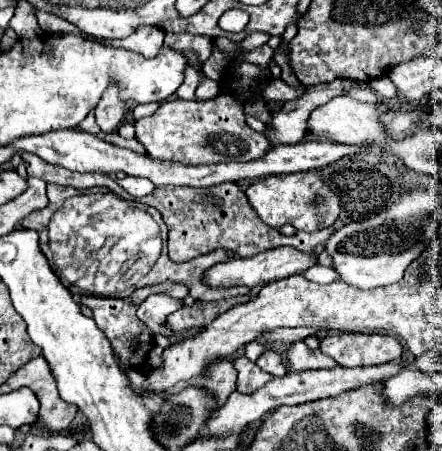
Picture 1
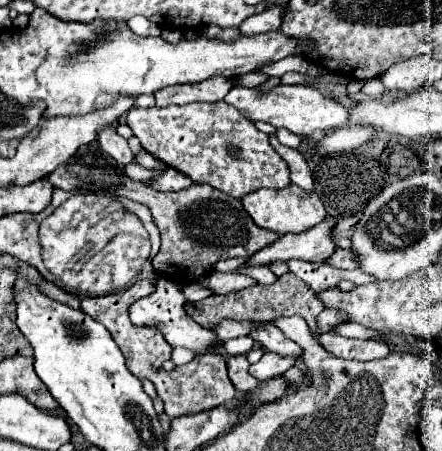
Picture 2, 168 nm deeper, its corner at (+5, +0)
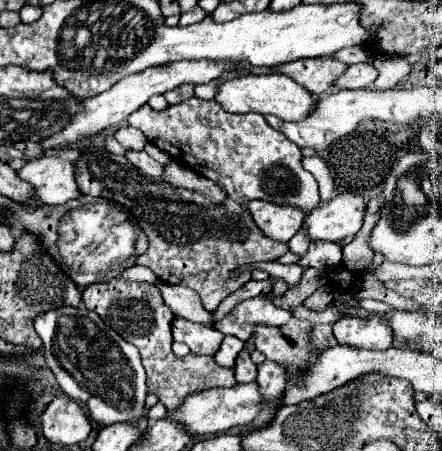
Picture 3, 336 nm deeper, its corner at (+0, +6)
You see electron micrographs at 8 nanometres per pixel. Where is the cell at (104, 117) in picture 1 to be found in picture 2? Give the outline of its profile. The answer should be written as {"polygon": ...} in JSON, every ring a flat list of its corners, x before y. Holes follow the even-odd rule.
{"polygon":[[103,126,103,128,99,130,99,134,97,134,97,140,99,140,101,148,103,148,109,156,113,156,121,166,133,162,135,154,133,154,131,148,127,146,127,140,121,138,111,126]]}

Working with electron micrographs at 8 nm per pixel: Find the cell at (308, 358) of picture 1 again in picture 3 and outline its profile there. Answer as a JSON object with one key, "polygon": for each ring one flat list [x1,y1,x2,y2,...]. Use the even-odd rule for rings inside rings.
{"polygon":[[266,294,254,296,236,304,222,320,214,324,214,328,222,334,232,334,240,340,248,340,252,336,252,326,256,324,284,324,292,318,288,310,282,310,270,302]]}

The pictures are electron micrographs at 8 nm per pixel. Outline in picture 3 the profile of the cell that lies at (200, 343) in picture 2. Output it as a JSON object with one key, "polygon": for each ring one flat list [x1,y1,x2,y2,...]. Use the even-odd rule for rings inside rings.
{"polygon":[[176,318,172,324,174,342,184,342,194,354,208,354,214,356,222,344,224,334,216,332,216,328,194,324,184,318]]}

